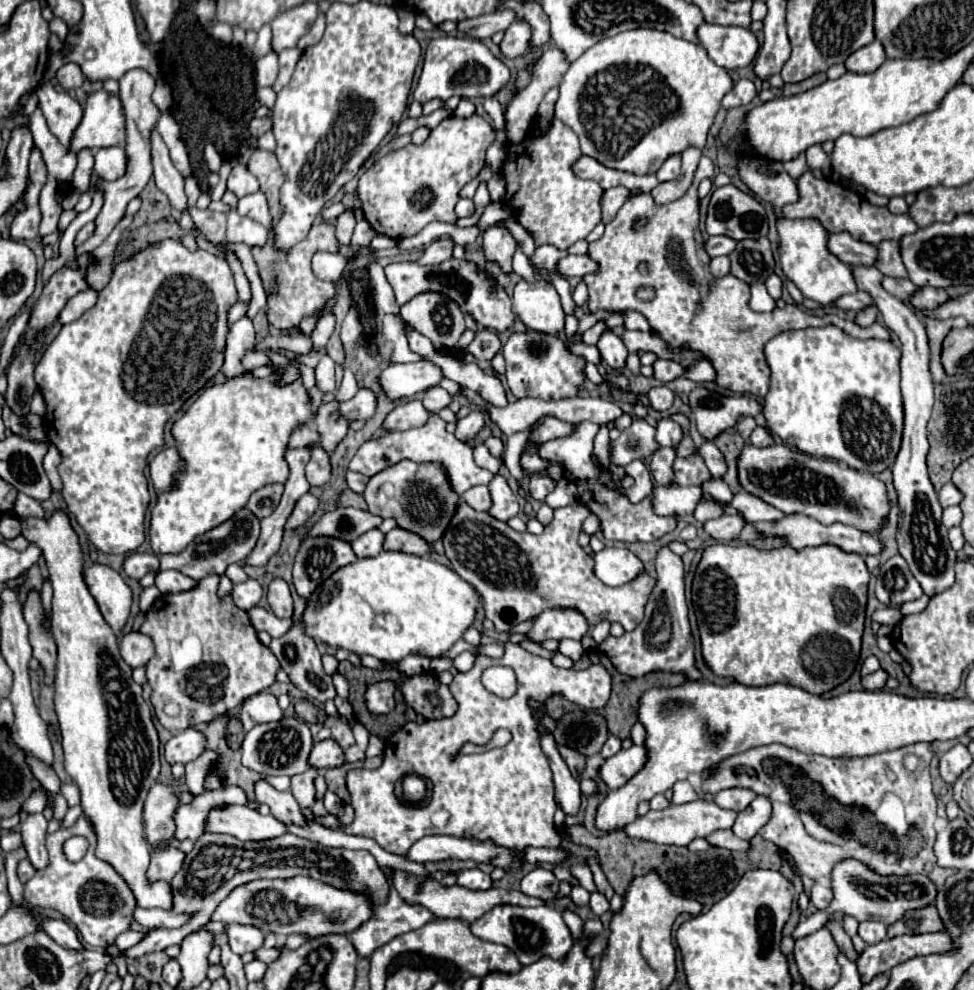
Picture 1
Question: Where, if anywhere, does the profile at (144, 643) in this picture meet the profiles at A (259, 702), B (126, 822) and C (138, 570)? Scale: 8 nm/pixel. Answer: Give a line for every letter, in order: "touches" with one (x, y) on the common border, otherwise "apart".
A: apart
B: touches (122, 656)
C: apart

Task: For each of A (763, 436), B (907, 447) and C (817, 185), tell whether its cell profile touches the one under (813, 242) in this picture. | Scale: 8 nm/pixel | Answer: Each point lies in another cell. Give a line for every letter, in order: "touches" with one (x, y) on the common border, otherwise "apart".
A: apart
B: touches (854, 278)
C: touches (809, 218)

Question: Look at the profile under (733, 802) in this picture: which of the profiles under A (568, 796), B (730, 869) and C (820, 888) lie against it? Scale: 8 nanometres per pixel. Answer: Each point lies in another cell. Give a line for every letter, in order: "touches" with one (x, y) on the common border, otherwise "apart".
A: apart
B: apart
C: apart

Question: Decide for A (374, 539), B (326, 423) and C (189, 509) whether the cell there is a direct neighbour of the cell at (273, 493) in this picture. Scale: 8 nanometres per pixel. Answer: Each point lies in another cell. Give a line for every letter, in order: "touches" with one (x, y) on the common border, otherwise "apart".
A: apart
B: apart
C: touches (261, 487)

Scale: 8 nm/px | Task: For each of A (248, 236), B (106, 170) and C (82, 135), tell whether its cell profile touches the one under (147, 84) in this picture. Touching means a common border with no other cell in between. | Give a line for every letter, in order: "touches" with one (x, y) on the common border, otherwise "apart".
A: apart
B: touches (124, 172)
C: touches (125, 117)

